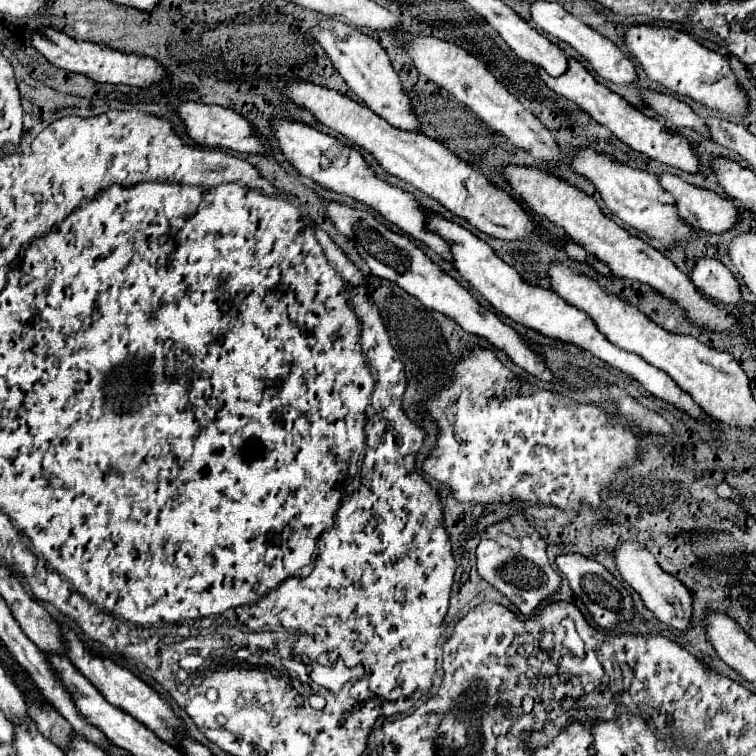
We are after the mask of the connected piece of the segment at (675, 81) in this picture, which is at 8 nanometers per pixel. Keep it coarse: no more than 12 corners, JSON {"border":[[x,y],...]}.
{"border":[[666,25],[624,45],[666,89],[730,115],[746,95],[728,61]]}

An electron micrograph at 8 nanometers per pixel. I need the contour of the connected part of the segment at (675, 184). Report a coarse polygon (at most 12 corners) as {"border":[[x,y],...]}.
{"border":[[670,173],[662,189],[686,223],[710,233],[736,223],[734,203]]}

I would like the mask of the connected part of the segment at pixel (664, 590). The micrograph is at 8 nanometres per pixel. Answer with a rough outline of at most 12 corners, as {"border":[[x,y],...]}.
{"border":[[646,547],[616,549],[622,579],[666,625],[688,631],[692,593]]}

